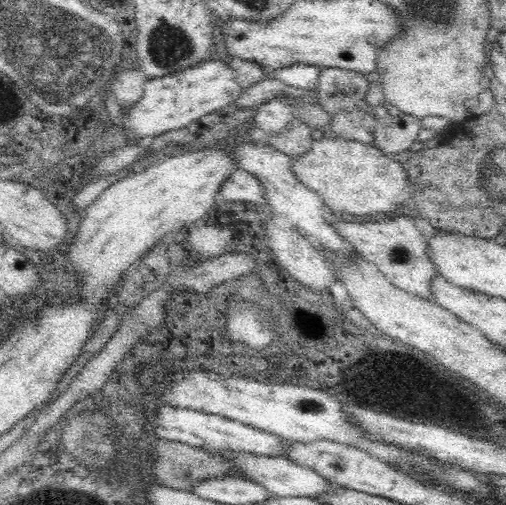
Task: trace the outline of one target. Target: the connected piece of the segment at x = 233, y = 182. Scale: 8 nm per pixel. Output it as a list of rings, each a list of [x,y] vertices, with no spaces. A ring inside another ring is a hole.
[[[239,169],[220,188],[219,200],[246,202],[256,204],[256,206],[265,206],[268,202],[260,180],[256,179],[252,173]]]

